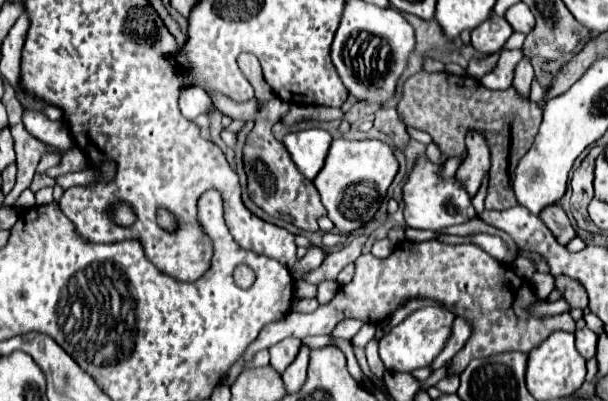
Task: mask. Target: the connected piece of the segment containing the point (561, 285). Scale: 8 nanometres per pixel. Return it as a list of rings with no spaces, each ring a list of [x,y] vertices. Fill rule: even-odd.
[[[557,276],[555,278],[555,288],[563,294],[563,300],[567,300],[567,304],[571,308],[581,308],[581,310],[587,308],[585,290],[575,280],[565,280],[565,276]]]

